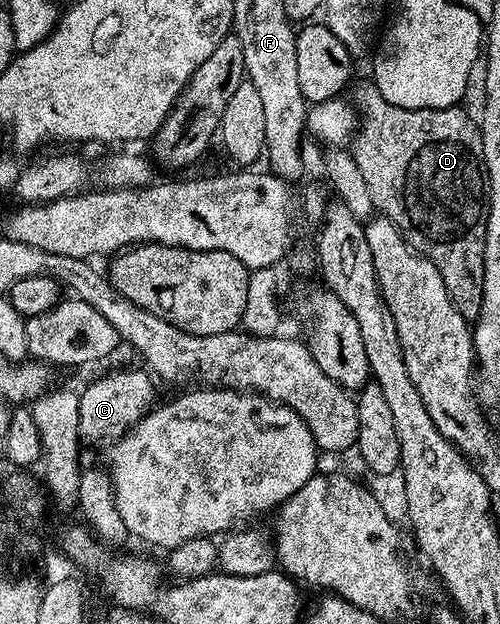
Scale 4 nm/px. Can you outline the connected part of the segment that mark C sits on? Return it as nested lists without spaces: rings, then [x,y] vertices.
[[[145,368],[128,369],[110,373],[92,382],[85,390],[79,392],[78,408],[80,409],[79,438],[83,441],[115,439],[125,435],[131,427],[143,417],[142,406],[153,408],[156,400],[156,389],[151,385],[153,376]]]

